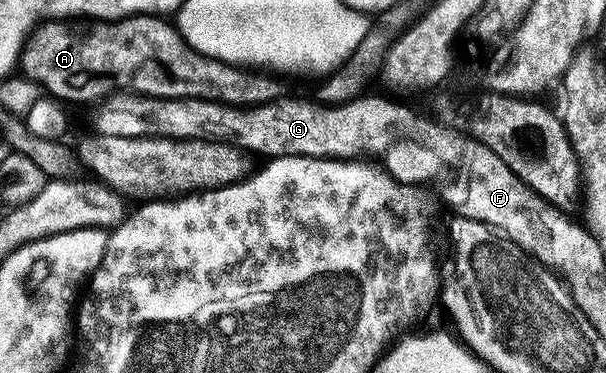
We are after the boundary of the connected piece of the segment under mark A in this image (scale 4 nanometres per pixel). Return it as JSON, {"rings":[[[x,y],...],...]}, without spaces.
{"rings":[[[160,16],[69,23],[47,19],[29,32],[20,50],[19,68],[25,78],[41,84],[50,97],[62,102],[96,101],[112,90],[132,90],[144,96],[218,100],[221,104],[238,106],[265,104],[282,95],[277,81],[280,79],[261,70],[225,64],[203,55],[181,37],[168,19]]]}

